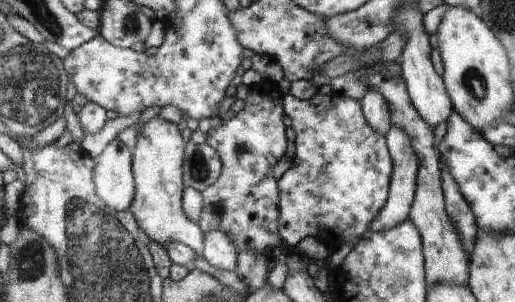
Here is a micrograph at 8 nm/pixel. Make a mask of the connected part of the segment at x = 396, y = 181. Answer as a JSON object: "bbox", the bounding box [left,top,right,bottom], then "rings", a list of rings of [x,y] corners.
{"bbox":[369,125,420,232],"rings":[[[392,125],[390,131],[385,135],[388,151],[393,161],[392,181],[390,181],[388,201],[384,203],[381,213],[370,223],[369,229],[375,232],[388,231],[398,225],[402,225],[409,218],[410,210],[413,207],[413,199],[417,191],[417,173],[420,169],[417,154],[413,144],[410,143],[410,136],[406,135],[398,125]]]}

